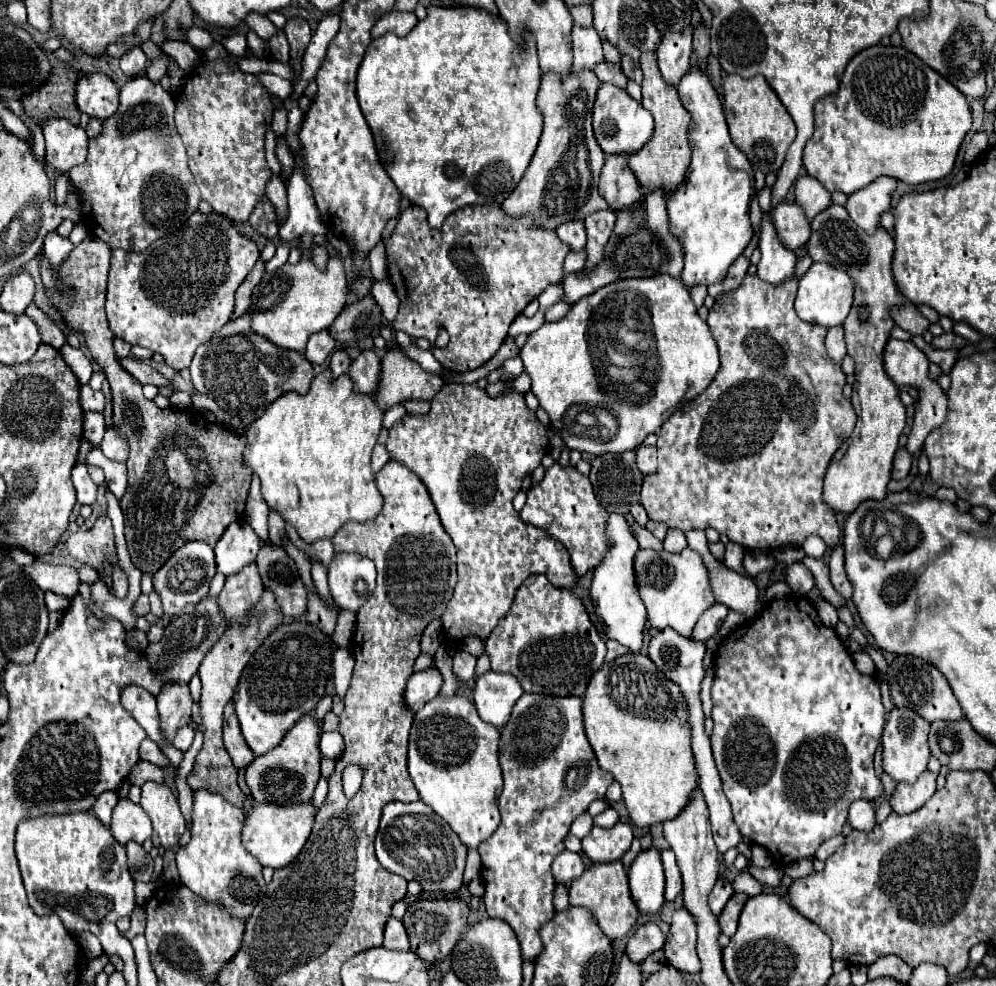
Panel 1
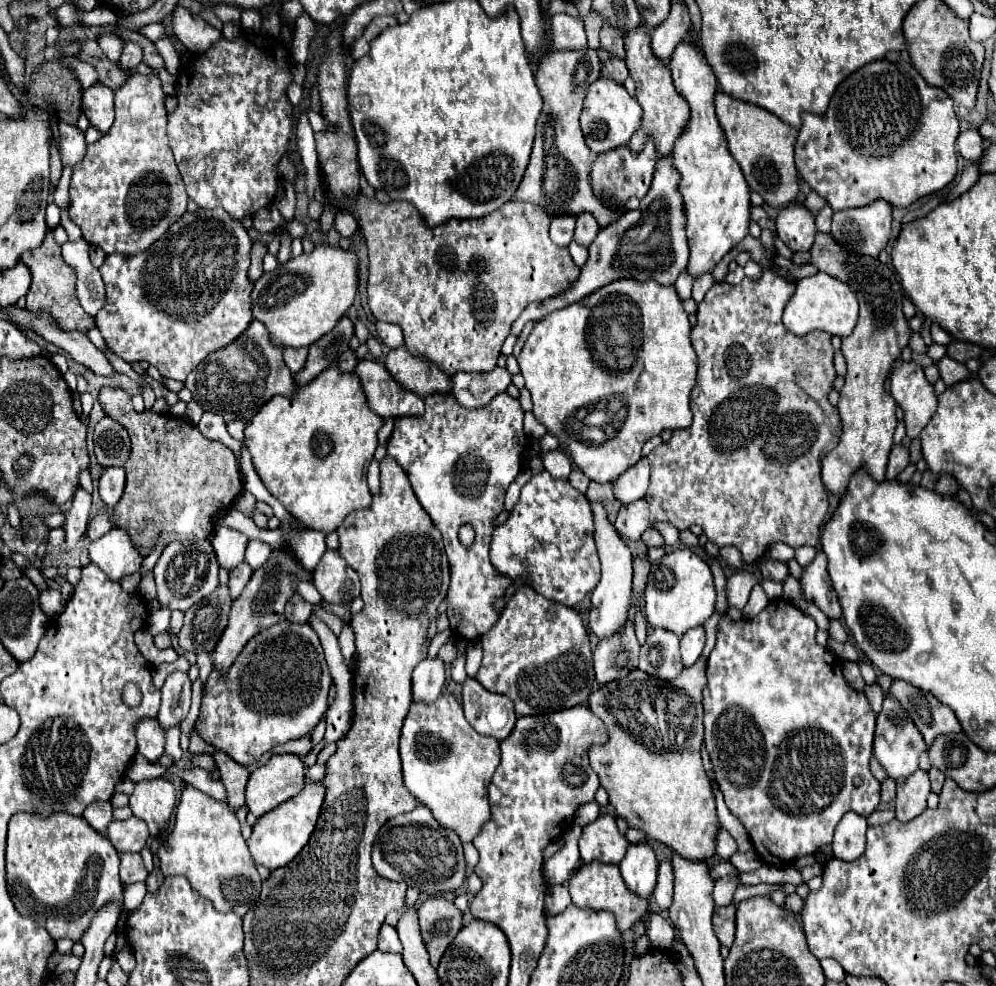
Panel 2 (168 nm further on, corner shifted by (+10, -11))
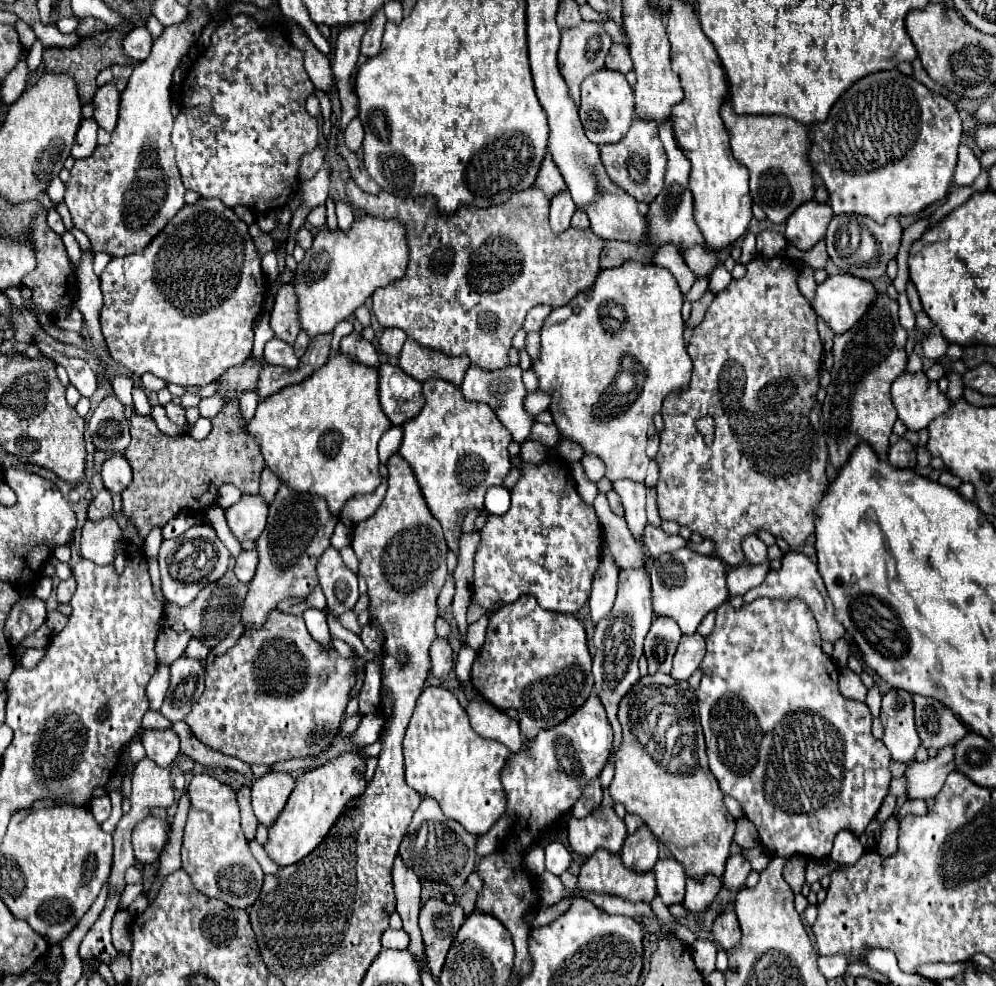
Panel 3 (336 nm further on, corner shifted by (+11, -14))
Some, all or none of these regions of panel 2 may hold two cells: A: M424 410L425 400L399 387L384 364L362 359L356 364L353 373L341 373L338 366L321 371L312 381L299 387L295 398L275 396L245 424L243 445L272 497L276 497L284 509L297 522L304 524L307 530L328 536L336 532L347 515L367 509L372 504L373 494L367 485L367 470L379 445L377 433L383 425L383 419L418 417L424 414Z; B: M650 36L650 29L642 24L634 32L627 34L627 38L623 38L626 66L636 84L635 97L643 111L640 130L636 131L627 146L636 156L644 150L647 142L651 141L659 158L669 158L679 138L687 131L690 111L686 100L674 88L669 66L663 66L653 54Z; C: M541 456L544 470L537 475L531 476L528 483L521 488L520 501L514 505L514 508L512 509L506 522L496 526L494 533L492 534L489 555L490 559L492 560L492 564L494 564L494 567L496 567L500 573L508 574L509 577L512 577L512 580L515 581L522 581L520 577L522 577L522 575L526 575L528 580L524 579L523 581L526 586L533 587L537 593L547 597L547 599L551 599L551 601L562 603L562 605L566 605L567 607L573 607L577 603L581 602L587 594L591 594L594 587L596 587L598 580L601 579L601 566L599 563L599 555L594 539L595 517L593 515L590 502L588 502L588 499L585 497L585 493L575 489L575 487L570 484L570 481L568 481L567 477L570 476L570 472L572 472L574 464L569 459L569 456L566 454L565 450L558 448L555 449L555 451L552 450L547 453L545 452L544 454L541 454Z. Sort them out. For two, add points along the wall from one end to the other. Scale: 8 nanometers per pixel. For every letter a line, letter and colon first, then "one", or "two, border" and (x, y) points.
A: two, border (353, 373), (359, 380), (366, 404), (383, 418)
B: one
C: two, border (544, 470), (547, 470), (554, 477), (567, 478)

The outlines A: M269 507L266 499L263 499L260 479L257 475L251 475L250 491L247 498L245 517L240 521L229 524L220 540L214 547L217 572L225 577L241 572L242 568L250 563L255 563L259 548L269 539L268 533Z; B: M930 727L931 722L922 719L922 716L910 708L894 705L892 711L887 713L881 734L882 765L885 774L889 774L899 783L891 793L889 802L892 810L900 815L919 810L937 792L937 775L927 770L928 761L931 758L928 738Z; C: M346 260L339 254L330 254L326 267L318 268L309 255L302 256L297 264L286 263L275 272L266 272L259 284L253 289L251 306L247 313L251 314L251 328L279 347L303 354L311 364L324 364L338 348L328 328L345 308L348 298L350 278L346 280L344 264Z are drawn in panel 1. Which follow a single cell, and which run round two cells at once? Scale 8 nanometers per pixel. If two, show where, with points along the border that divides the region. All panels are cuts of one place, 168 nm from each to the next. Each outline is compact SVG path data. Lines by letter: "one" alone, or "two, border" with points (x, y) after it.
A: two, border (244, 517), (252, 530), (262, 543)
B: two, border (926, 768), (911, 783), (905, 781), (898, 782)
C: two, border (326, 329), (316, 331), (307, 340), (303, 354)

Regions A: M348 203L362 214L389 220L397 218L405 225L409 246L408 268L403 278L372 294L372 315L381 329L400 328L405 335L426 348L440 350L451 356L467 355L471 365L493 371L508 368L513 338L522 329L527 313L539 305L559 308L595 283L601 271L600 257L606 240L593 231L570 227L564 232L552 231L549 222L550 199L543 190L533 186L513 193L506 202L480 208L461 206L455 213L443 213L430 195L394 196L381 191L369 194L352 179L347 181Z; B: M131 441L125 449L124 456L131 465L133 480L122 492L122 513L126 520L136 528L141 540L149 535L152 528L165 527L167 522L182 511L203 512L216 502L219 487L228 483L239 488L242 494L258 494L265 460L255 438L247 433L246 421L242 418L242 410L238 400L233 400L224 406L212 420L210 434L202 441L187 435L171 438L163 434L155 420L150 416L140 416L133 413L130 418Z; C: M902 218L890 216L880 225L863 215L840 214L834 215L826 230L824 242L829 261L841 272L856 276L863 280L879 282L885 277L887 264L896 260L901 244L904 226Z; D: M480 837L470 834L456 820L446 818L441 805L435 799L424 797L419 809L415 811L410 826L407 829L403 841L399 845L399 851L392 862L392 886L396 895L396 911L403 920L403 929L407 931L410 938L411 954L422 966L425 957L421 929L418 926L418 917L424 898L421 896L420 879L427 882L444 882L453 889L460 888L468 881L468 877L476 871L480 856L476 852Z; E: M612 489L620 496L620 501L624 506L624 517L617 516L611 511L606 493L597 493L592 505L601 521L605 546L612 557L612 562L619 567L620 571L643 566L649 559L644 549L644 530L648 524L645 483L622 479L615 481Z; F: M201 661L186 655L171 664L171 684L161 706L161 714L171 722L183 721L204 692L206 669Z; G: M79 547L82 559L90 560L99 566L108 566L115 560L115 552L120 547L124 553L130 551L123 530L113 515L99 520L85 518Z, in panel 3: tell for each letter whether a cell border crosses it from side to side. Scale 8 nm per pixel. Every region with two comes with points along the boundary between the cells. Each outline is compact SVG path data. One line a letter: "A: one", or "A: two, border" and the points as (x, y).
A: one
B: one
C: one
D: two, border (398, 853), (407, 865), (420, 878)
E: two, border (624, 516), (630, 534), (643, 545)
F: one
G: one

